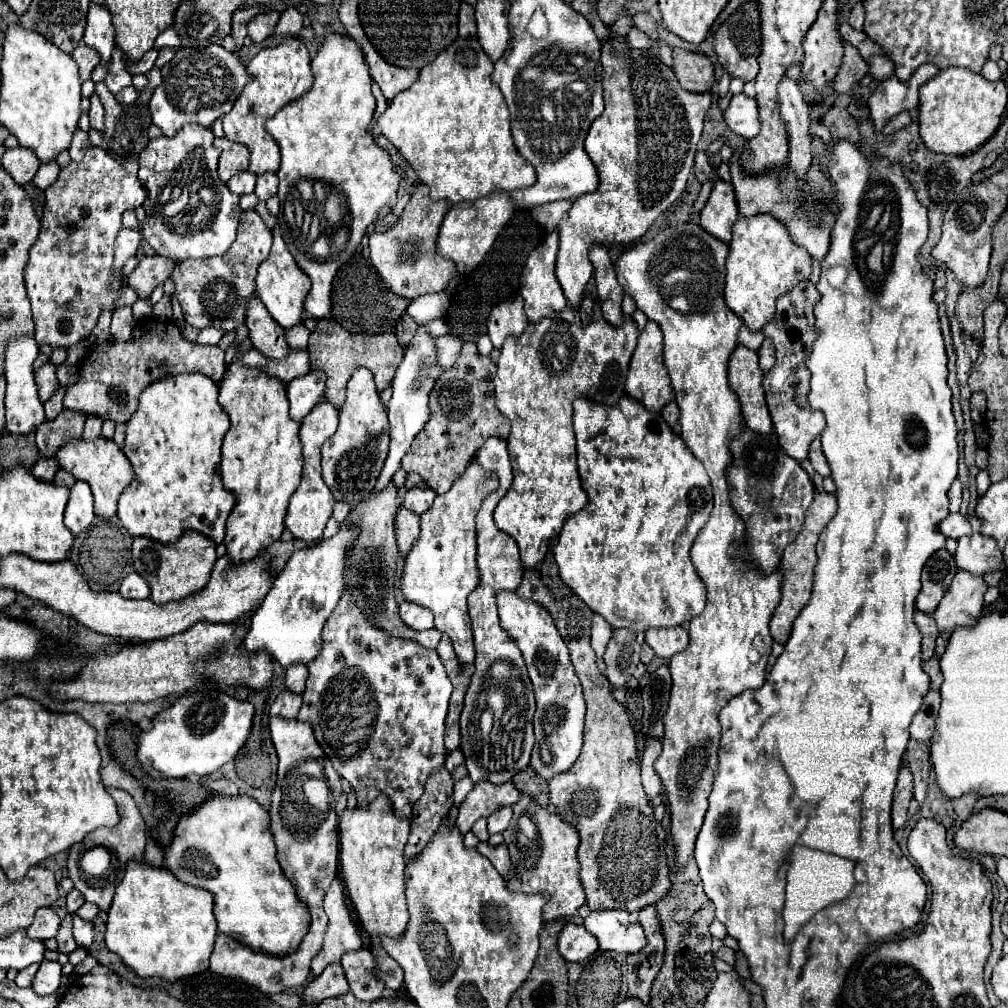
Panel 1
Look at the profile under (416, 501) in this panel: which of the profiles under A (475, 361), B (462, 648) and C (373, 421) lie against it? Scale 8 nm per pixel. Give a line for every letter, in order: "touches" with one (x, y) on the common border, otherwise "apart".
A: touches (431, 487)
B: touches (430, 506)
C: apart

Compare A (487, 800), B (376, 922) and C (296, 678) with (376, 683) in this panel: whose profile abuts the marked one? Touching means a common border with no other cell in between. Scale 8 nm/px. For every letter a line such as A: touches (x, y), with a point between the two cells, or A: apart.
A: apart
B: touches (390, 801)
C: touches (306, 678)

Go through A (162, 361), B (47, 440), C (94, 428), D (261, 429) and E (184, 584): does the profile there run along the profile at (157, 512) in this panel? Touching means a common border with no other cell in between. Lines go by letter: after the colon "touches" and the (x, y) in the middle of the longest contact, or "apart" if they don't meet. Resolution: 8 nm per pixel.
A: touches (166, 376)
B: apart
C: apart
D: touches (219, 461)
E: touches (178, 538)

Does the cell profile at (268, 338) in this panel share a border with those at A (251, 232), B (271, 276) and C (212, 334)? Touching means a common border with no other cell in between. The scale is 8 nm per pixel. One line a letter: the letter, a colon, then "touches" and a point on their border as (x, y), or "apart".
A: touches (245, 307)
B: touches (268, 312)
C: apart

